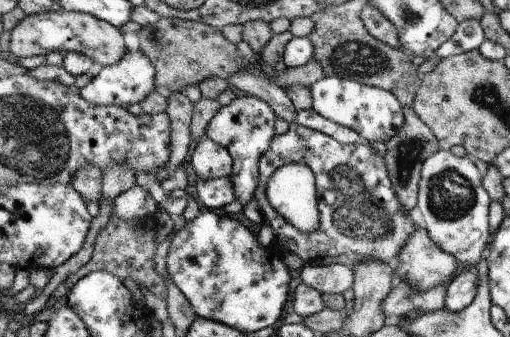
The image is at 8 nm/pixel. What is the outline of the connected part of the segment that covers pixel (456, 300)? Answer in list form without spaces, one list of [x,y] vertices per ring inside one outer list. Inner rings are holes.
[[[476,265],[464,267],[447,286],[444,307],[454,312],[466,308],[475,299],[478,274],[479,268]]]

